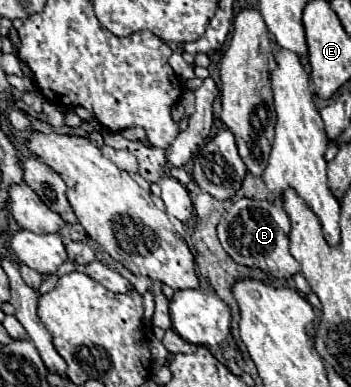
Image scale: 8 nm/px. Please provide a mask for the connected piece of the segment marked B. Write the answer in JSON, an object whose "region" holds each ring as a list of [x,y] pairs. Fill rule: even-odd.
{"region":[[[237,199],[217,225],[221,245],[233,261],[245,267],[261,269],[277,279],[289,279],[301,271],[299,263],[289,253],[289,231],[291,221],[285,209],[281,205],[271,205],[257,199]]]}

